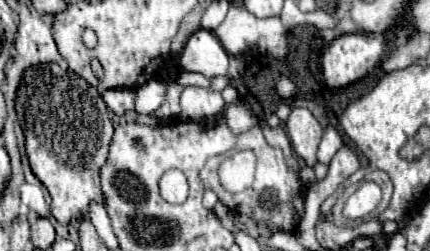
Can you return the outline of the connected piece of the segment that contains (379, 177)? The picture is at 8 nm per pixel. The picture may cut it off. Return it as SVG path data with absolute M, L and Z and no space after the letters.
M373 171L373 173L369 173L367 177L365 177L365 181L373 181L373 183L377 183L379 187L381 187L381 191L383 191L383 199L381 199L381 203L379 203L379 207L371 213L371 215L367 215L367 217L363 217L363 219L359 219L359 221L367 221L367 219L371 219L371 217L377 217L387 205L389 205L389 199L391 199L391 191L393 191L393 185L391 185L391 179L383 173L383 171Z

